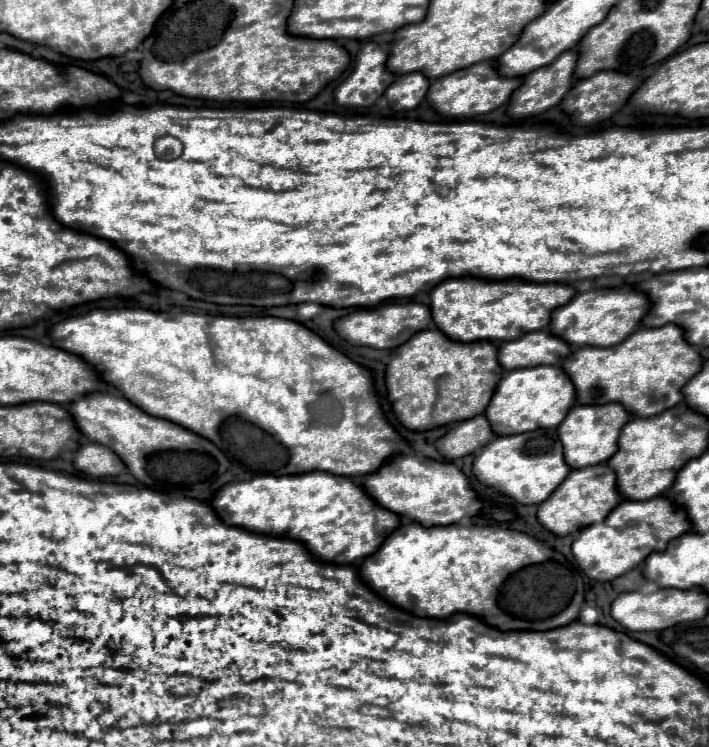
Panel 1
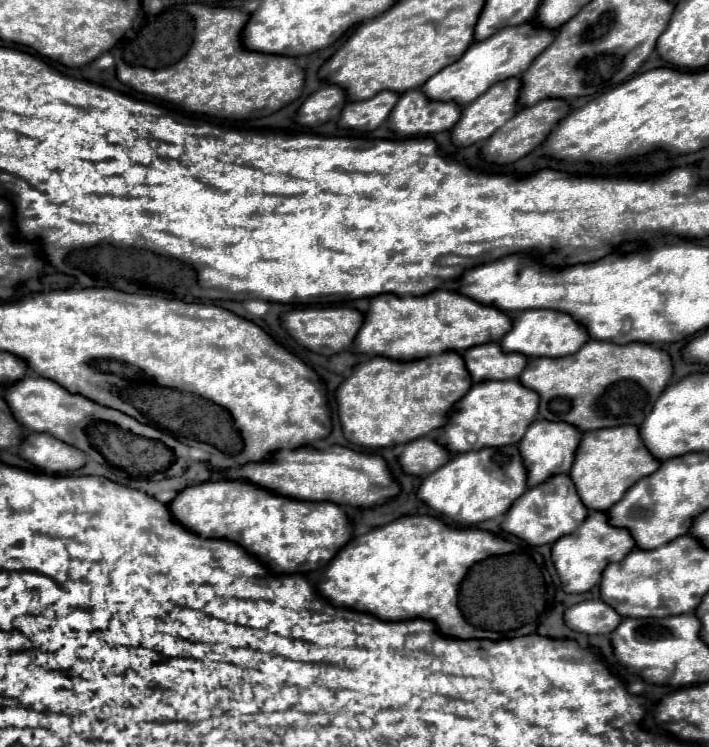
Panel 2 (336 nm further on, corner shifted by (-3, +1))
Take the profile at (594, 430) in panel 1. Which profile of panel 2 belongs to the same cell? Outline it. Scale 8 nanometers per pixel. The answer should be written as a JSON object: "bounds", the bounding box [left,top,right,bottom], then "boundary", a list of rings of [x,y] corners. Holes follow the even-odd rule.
{"bounds":[520,419,582,485],"boundary":[[[536,419],[520,441],[520,455],[524,457],[524,465],[528,465],[528,485],[540,485],[556,473],[570,473],[580,441],[582,431],[576,425],[570,425],[566,421]]]}

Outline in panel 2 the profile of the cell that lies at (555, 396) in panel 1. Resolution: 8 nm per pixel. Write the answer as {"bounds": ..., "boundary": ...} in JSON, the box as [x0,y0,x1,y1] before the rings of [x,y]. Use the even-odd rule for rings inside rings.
{"bounds":[436,379,540,453],"boundary":[[[518,379],[476,383],[464,395],[460,405],[456,405],[456,413],[452,413],[448,423],[438,431],[436,439],[452,453],[464,453],[482,447],[514,445],[520,441],[520,437],[524,437],[528,425],[536,419],[538,403],[540,395],[524,387]]]}

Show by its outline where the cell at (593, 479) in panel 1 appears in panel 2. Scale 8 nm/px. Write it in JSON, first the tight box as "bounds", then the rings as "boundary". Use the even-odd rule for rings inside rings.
{"bounds":[502,475,588,545],"boundary":[[[556,475],[538,486],[530,487],[506,513],[506,519],[502,521],[502,529],[506,533],[524,539],[530,545],[546,545],[558,541],[562,535],[574,533],[584,523],[586,517],[588,517],[588,509],[580,501],[580,495],[570,475]]]}

